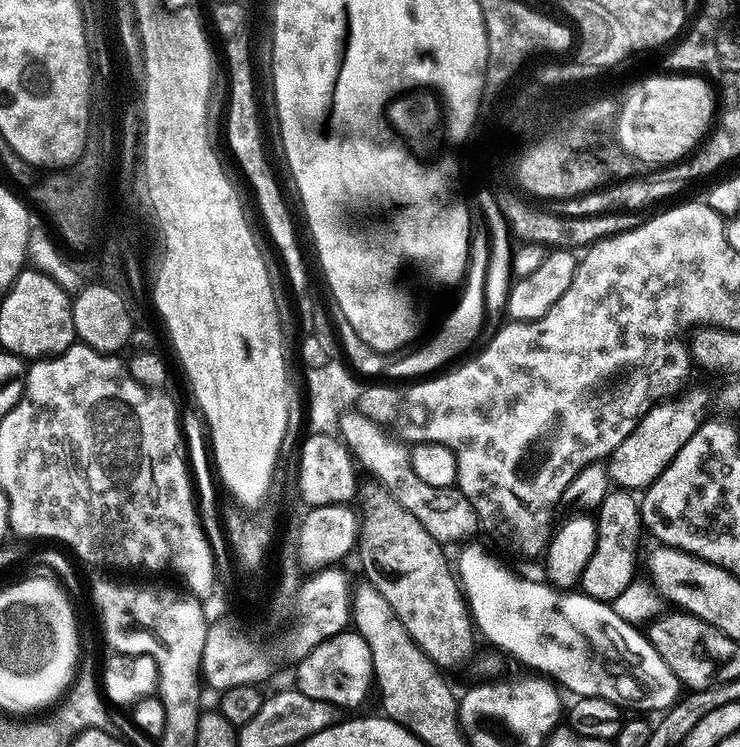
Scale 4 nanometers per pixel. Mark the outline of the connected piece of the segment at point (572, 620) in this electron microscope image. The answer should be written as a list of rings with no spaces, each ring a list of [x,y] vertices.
[[[468,542],[460,552],[458,579],[468,601],[479,635],[506,652],[517,656],[522,663],[537,673],[551,678],[561,689],[573,692],[573,697],[594,696],[606,698],[618,705],[633,704],[636,708],[663,713],[682,695],[680,679],[662,662],[662,654],[654,650],[647,635],[637,625],[618,618],[611,603],[585,596],[580,590],[561,590],[547,582],[539,584],[524,576],[515,576],[500,560],[495,560],[480,544]]]

